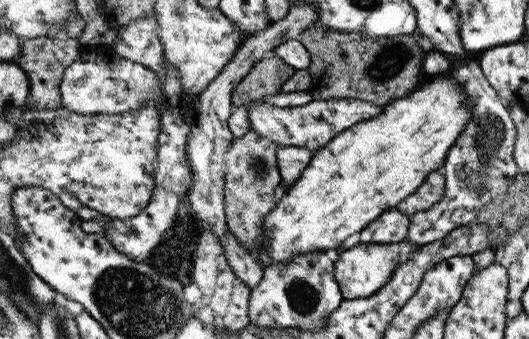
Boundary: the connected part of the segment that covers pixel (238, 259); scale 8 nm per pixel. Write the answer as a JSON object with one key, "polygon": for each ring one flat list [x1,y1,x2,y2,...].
{"polygon":[[228,231,228,236,226,236,223,244,225,244,224,253,227,262,231,269,235,271,235,275,243,280,245,285,249,285,249,289,257,287,264,275,264,268,256,257,237,241,231,231]]}

